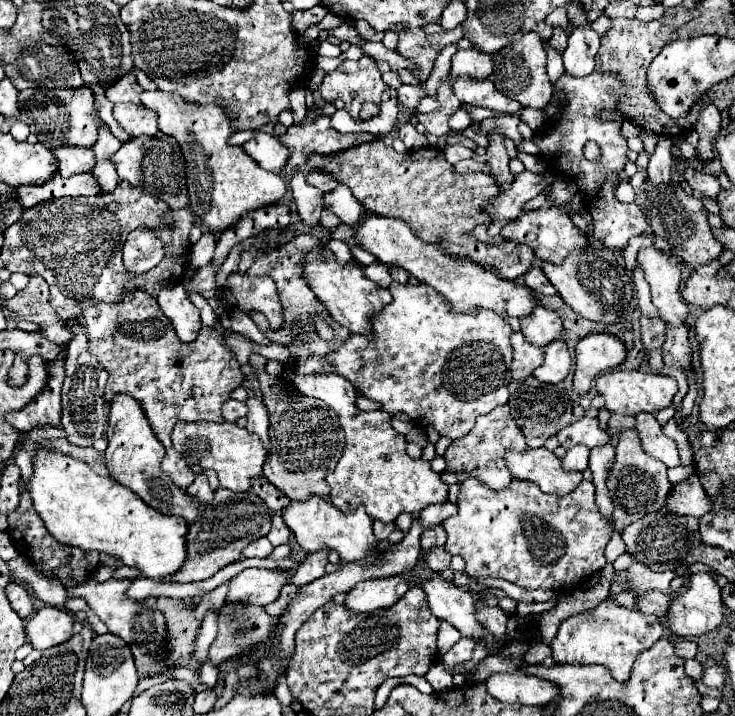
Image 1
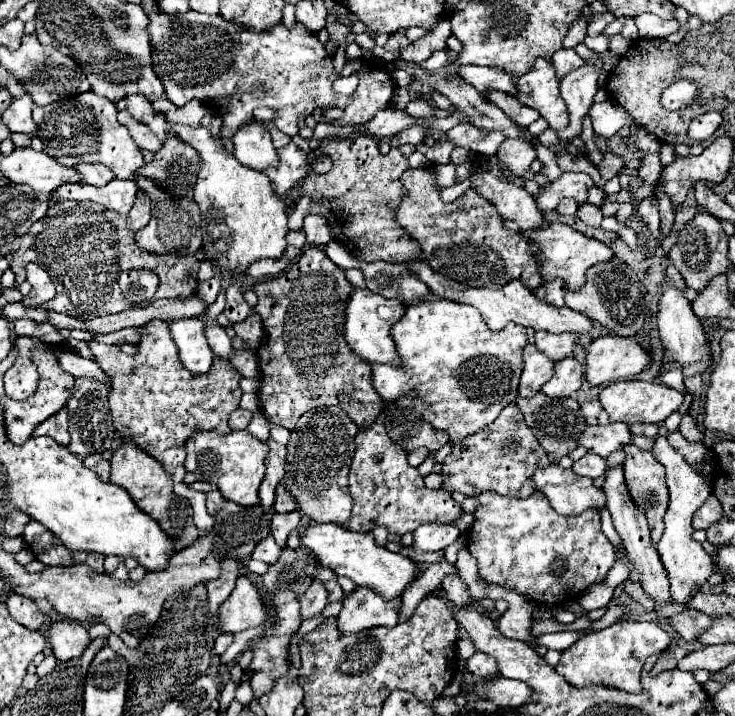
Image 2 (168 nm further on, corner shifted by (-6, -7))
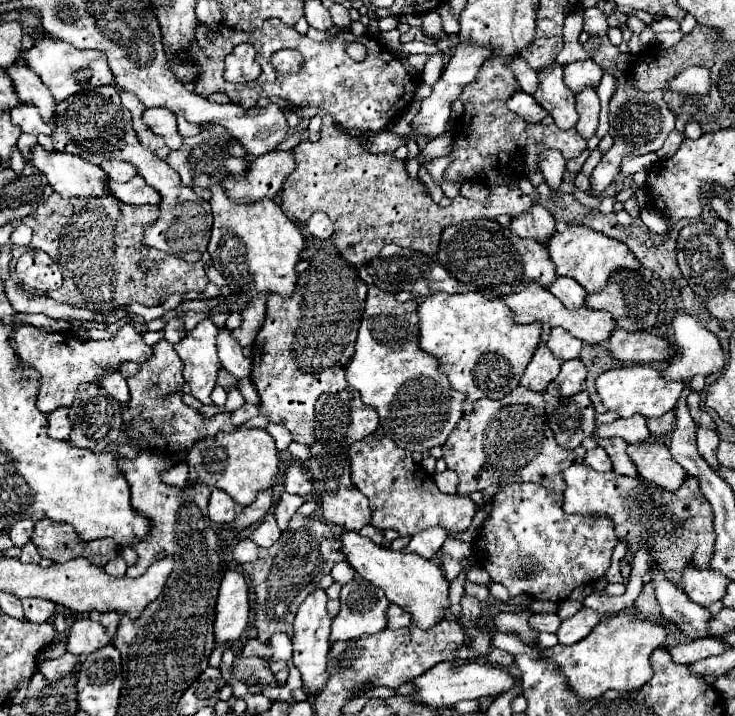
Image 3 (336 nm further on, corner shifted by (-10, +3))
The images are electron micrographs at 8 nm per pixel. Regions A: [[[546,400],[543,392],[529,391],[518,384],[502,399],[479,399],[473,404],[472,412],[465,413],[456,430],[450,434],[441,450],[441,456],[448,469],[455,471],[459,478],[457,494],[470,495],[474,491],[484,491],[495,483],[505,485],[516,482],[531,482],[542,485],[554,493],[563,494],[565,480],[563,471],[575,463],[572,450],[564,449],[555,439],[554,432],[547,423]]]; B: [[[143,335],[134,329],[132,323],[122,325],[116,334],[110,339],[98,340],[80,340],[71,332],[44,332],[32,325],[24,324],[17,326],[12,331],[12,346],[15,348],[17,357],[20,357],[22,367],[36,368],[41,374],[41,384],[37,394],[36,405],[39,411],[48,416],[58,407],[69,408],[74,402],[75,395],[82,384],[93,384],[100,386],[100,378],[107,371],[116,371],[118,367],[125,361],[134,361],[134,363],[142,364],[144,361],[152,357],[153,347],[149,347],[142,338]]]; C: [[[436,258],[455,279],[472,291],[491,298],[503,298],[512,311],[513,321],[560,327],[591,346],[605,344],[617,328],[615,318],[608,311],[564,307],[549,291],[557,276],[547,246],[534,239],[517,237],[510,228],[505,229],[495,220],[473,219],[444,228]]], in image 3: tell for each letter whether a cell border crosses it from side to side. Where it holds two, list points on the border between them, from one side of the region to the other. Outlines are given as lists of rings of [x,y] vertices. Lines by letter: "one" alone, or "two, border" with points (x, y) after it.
A: one
B: one
C: two, border (548, 289), (535, 281), (531, 281), (517, 292), (509, 293), (502, 297)

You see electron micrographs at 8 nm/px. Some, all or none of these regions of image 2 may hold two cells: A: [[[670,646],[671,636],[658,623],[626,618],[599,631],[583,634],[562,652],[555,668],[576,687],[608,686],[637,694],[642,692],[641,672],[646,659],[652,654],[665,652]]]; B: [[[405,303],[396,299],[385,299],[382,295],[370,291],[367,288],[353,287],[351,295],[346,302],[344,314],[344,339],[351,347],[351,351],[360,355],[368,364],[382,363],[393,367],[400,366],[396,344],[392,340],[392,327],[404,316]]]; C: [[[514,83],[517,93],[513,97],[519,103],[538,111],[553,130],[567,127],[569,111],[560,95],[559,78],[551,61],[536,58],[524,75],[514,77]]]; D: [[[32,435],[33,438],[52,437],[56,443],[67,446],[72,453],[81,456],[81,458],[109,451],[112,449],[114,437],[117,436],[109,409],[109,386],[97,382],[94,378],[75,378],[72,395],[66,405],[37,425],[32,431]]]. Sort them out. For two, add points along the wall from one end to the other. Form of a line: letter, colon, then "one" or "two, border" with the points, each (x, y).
A: one
B: one
C: one
D: two, border (66, 406), (68, 410), (68, 445)

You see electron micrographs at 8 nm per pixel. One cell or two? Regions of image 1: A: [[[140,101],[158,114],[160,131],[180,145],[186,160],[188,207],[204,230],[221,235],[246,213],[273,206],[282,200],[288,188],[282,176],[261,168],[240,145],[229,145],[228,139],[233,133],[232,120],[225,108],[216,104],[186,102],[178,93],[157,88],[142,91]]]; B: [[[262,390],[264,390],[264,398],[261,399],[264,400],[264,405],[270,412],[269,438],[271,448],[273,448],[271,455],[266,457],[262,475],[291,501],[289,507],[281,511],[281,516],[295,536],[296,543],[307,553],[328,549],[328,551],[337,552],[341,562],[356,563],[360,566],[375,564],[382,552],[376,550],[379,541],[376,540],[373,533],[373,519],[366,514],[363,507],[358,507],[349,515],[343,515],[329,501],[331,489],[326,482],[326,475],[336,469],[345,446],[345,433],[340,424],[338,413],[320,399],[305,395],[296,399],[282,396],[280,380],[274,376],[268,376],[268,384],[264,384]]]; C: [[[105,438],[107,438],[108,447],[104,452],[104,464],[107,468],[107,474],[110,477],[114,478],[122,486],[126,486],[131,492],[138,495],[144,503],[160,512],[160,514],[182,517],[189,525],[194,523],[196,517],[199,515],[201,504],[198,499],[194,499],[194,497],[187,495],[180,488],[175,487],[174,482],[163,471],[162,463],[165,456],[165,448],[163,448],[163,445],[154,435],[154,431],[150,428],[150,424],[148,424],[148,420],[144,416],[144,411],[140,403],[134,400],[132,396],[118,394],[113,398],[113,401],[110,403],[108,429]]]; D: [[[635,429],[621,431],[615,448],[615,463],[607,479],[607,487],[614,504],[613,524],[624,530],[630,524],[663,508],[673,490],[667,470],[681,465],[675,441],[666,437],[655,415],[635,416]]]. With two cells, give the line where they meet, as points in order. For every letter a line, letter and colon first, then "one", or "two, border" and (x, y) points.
A: one
B: two, border (328, 499), (312, 496), (304, 500), (290, 500)
C: one
D: two, border (635, 428), (641, 447), (649, 455), (656, 457), (669, 468)

